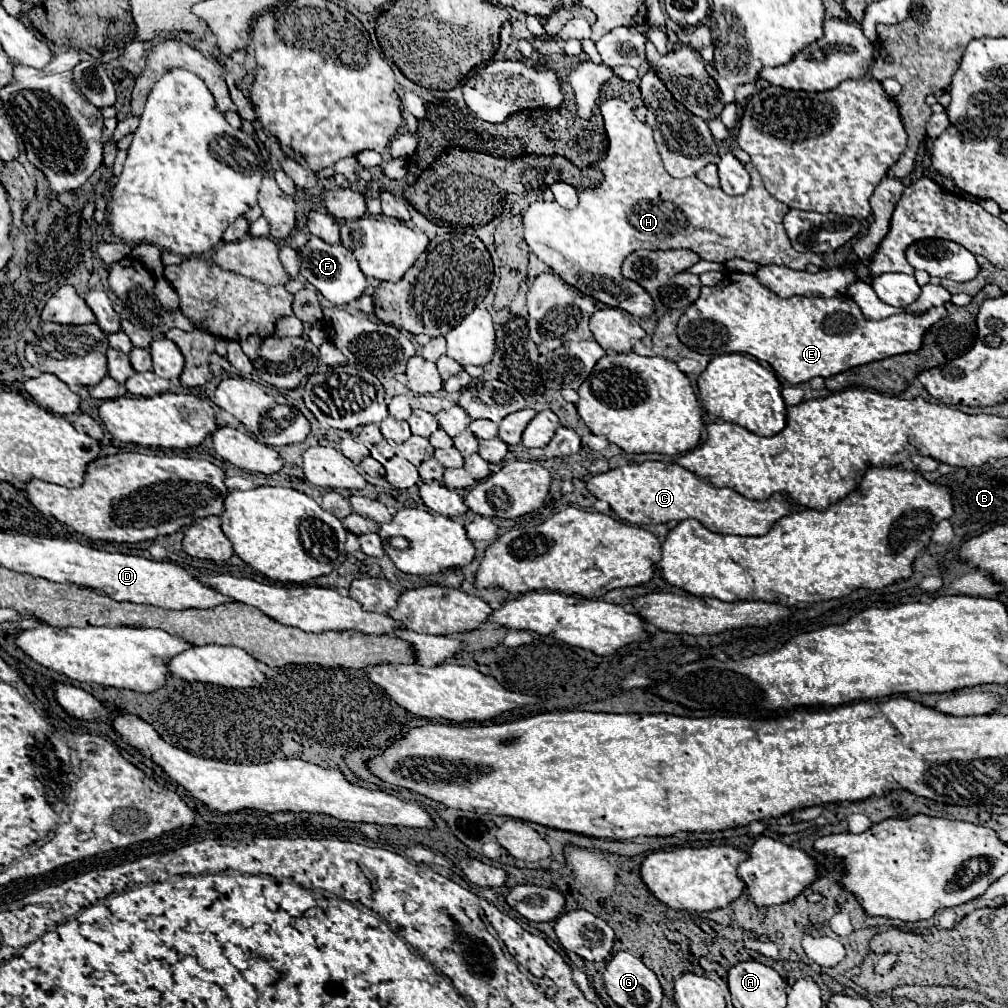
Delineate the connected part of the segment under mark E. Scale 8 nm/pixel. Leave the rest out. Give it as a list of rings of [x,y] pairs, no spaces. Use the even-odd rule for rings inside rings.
[[[726,272],[726,278],[718,286],[702,286],[700,298],[686,308],[678,322],[678,338],[698,354],[750,354],[768,362],[788,384],[802,384],[816,376],[830,378],[854,366],[916,352],[922,344],[924,332],[944,316],[946,308],[940,306],[926,312],[900,312],[870,322],[848,296],[792,296],[782,300],[768,288],[760,286],[754,274]]]

